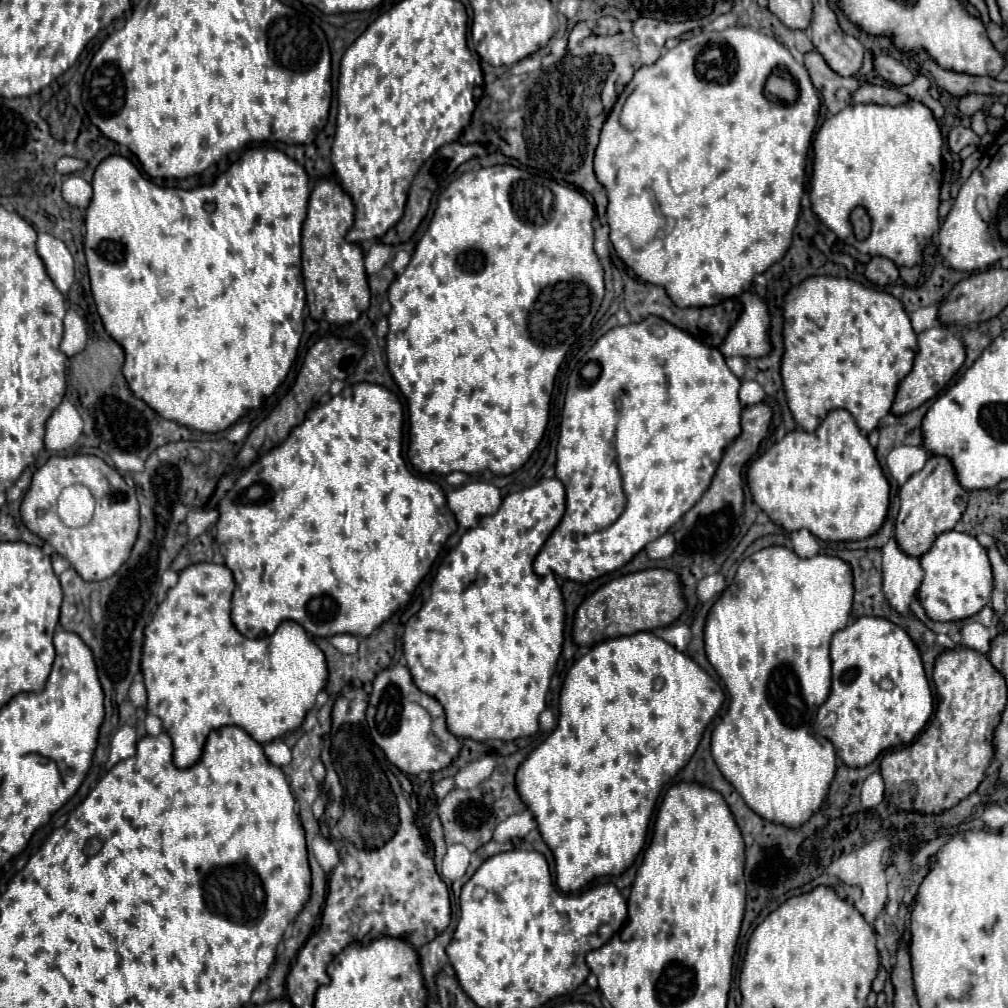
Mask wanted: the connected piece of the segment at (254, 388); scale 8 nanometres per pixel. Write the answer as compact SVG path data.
M249 148L237 162L221 174L213 186L195 190L159 188L149 182L135 164L123 156L105 158L93 176L93 198L85 210L85 256L91 278L91 292L97 312L103 320L107 334L125 350L123 376L137 398L151 406L165 420L175 420L181 426L201 432L221 432L233 426L239 418L257 410L279 384L285 380L301 342L304 330L305 288L301 278L301 226L309 202L309 178L301 164L291 160L279 150Z

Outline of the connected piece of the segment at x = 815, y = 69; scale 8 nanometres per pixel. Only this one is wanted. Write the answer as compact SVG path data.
M811 50L809 54L805 54L803 62L805 62L805 68L809 70L813 86L821 92L821 96L827 104L827 110L831 114L837 114L841 110L841 102L835 98L839 88L847 88L849 92L855 92L863 84L857 78L843 78L837 72L833 72L817 50Z

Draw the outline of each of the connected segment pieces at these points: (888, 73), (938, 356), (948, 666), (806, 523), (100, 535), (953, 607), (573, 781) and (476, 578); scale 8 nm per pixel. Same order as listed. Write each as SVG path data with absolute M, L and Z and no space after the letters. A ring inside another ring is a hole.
M875 54L873 64L875 64L875 72L883 80L887 80L887 82L893 82L893 84L909 84L913 80L913 74L899 60L895 60L893 56Z
M935 326L935 328L929 328L929 330L921 332L919 334L919 352L915 356L913 370L899 384L899 390L897 390L891 412L901 416L901 414L907 414L907 412L915 410L923 402L935 398L949 384L949 380L963 366L963 362L965 362L965 346L955 336L955 332L951 332L947 326Z
M969 648L943 652L933 670L937 712L927 730L909 746L881 758L885 798L897 810L941 814L967 798L983 780L993 758L993 730L1007 702L1003 676L985 654Z
M847 410L829 412L815 432L793 430L785 434L781 442L773 444L765 454L751 462L747 484L755 504L773 522L779 522L787 532L797 532L805 528L825 542L865 540L879 532L889 510L889 480L881 470L873 446L869 444L867 436L861 434L855 418Z
M89 454L51 456L47 464L33 474L31 488L21 502L21 518L33 534L49 542L57 554L67 558L83 580L97 582L111 578L129 558L139 532L139 502L135 488L127 486L123 476L101 458ZM71 484L87 486L97 500L93 520L83 528L67 528L57 516L57 496Z
M943 532L927 554L921 556L923 582L919 588L919 600L927 616L935 622L959 622L975 616L989 604L993 592L993 574L987 550L977 538L965 532Z
M637 632L633 636L619 636L619 638L603 640L603 642L595 644L589 654L581 656L573 664L573 668L567 672L567 678L563 682L563 690L561 690L561 698L559 698L557 728L541 746L537 746L527 756L527 760L517 770L517 788L519 788L521 800L527 804L527 808L531 808L531 812L539 824L539 832L541 832L543 840L555 854L557 886L563 892L579 892L589 882L593 882L595 878L601 878L601 876L621 876L635 862L637 854L641 852L641 848L645 844L649 820L655 810L661 788L665 788L691 760L691 756L695 754L697 744L703 736L703 730L717 716L723 702L725 702L725 694L723 694L721 686L695 660L691 660L683 652L675 650L671 644L667 644L663 638L655 636L653 632Z
M545 478L539 484L509 494L501 508L479 520L477 528L463 534L461 542L441 562L431 584L431 598L409 618L403 634L403 654L413 682L425 694L437 698L447 714L447 728L457 738L503 740L533 736L539 730L539 714L545 710L545 698L551 676L563 646L565 604L555 576L537 576L533 558L561 522L565 514L565 486L557 478ZM515 556L525 556L525 574L515 572Z

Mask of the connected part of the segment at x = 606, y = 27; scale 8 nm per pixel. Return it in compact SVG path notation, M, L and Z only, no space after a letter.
M611 16L601 18L601 20L595 24L595 28L593 28L593 34L597 34L597 36L613 36L613 34L617 34L617 32L619 32L619 24L617 24L617 20L611 18Z

